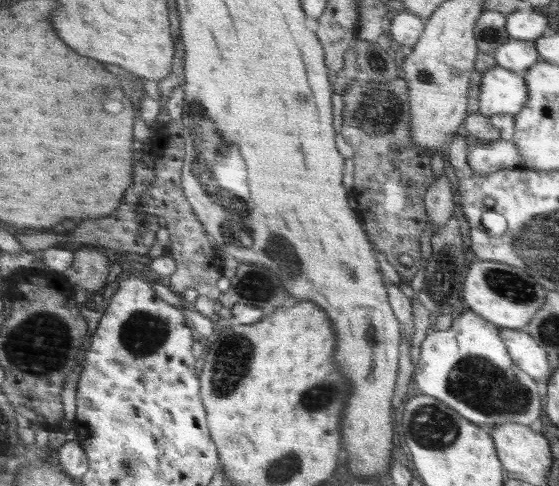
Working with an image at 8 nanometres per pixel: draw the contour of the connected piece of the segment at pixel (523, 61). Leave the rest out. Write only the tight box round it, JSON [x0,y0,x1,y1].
[494,39,541,74]

